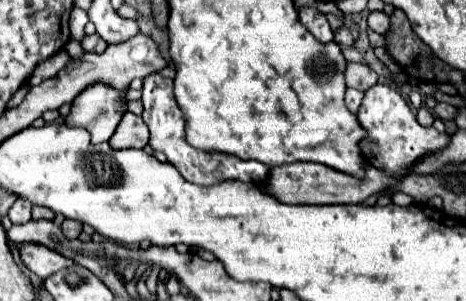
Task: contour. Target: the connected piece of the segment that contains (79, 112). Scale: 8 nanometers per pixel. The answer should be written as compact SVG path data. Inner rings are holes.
M93 84L73 100L65 124L85 128L91 134L91 144L99 144L111 138L125 110L125 98L119 90L107 84Z

